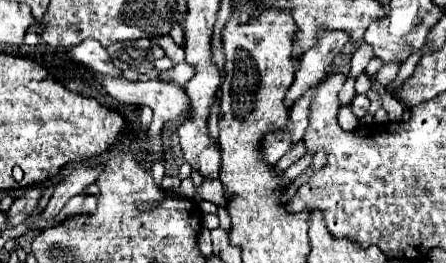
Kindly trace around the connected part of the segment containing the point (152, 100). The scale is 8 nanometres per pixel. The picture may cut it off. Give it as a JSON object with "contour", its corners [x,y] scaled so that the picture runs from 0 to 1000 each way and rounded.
{"contour":[[[233,285],[229,293],[229,316],[233,316],[233,338],[247,354],[247,369],[265,376],[265,384],[283,384],[283,392],[305,392],[305,399],[332,399],[341,407],[345,422],[345,464],[339,464],[332,498],[332,536],[336,544],[336,582],[350,589],[350,620],[341,635],[341,673],[350,681],[350,711],[359,711],[363,681],[370,669],[370,612],[363,601],[365,563],[361,532],[361,490],[368,483],[372,460],[386,460],[386,452],[399,452],[404,437],[426,437],[426,376],[417,361],[417,338],[408,323],[386,323],[386,316],[363,316],[363,308],[309,308],[309,316],[296,316],[296,308],[283,308],[278,293],[247,293],[247,285]]]}

